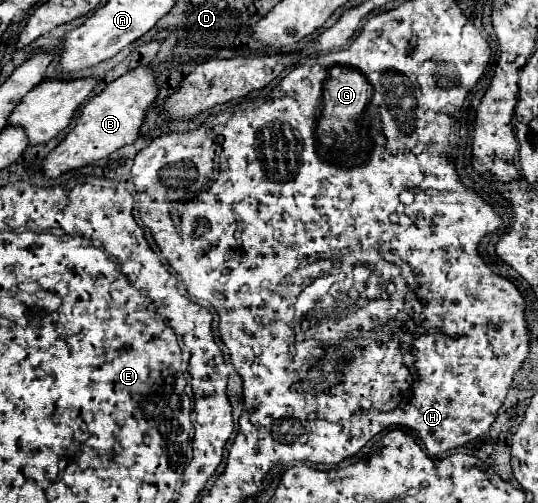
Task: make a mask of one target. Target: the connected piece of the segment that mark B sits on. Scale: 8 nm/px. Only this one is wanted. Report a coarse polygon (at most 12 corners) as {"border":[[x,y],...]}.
{"border":[[140,66],[82,106],[42,160],[46,178],[90,166],[138,138],[154,106]]}

